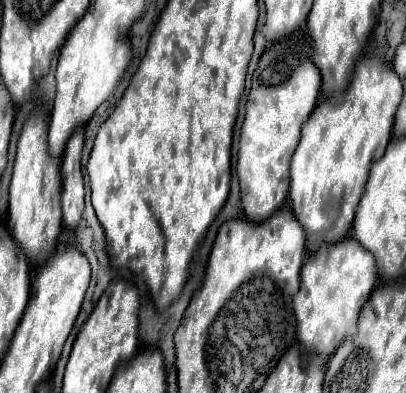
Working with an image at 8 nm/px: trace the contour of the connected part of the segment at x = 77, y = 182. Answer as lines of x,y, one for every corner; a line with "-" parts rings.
77,129
65,149
63,157
63,191
61,191
61,207
63,207
63,225
77,227
85,209
85,185
81,173
81,149
83,149
83,129

